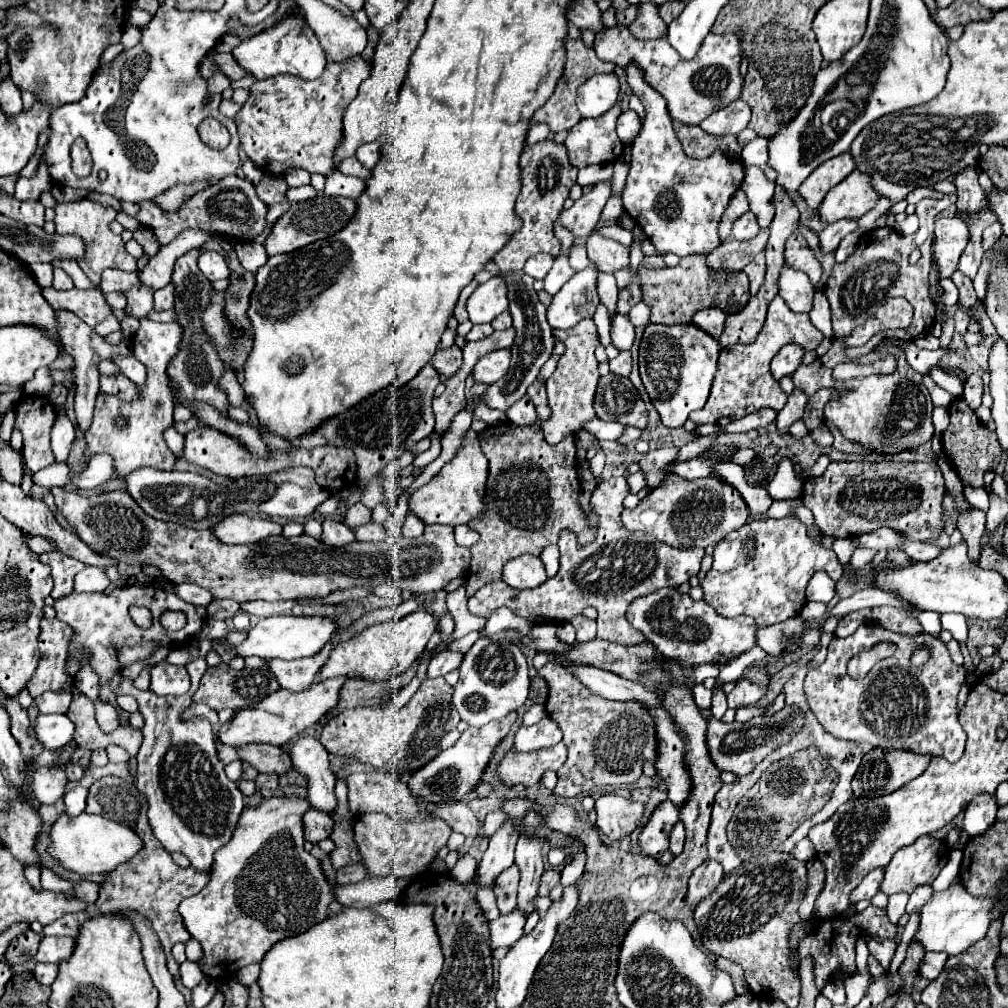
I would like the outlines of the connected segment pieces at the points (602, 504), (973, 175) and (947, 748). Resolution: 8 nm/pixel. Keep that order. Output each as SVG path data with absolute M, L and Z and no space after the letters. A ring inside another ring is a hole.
M612 477L608 481L600 481L598 487L592 493L592 499L590 499L592 513L598 515L598 521L600 521L598 539L594 543L590 543L586 547L578 547L576 545L576 533L572 533L570 529L562 529L560 531L560 541L558 541L558 547L560 547L560 571L554 577L550 577L540 587L526 589L526 591L516 591L514 587L506 585L504 581L492 581L492 583L484 585L484 589L478 589L478 593L468 599L468 611L472 615L488 619L496 609L508 607L514 615L524 617L530 623L566 623L566 621L570 623L576 615L582 613L584 607L596 607L598 609L598 637L600 639L606 639L606 641L612 641L612 643L620 643L620 645L644 643L646 641L644 633L636 631L630 625L630 621L626 619L628 605L634 599L644 597L648 593L654 593L658 589L666 589L666 587L678 589L690 577L698 575L704 551L702 549L674 549L670 545L664 545L664 543L648 537L648 535L644 535L644 533L632 533L632 531L624 529L620 525L620 513L622 513L622 501L624 501L624 497L628 493L630 493L630 487L628 487L624 477Z
M966 167L956 177L956 207L958 213L976 217L982 209L988 209L988 195L978 183L978 167Z
M862 623L852 635L834 639L828 645L826 661L810 669L804 681L806 701L820 725L838 739L870 743L884 749L906 749L914 753L942 755L948 761L958 761L964 753L966 733L958 723L958 691L966 681L964 667L950 659L946 643L930 633L902 635L888 631L878 623ZM876 641L894 641L898 651L872 667L868 677L852 679L846 673L846 663L858 651L872 647ZM916 645L928 645L932 657L922 667L910 665L910 655Z

